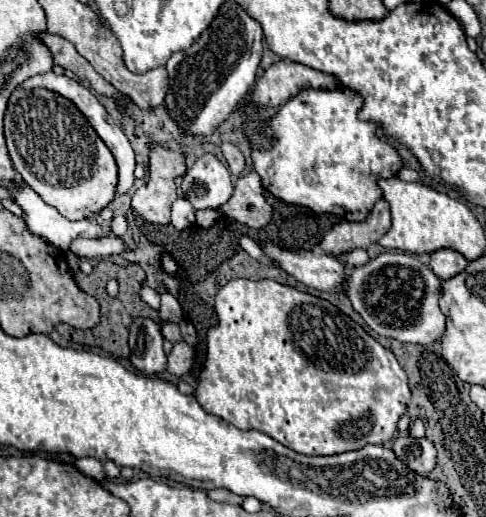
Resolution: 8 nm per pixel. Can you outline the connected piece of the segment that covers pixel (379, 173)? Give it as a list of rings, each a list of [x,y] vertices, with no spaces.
[[[305,89],[291,101],[287,101],[277,115],[271,117],[267,133],[275,137],[271,149],[253,151],[253,169],[259,173],[263,187],[285,203],[309,207],[317,213],[333,213],[347,221],[365,221],[373,205],[381,199],[379,179],[393,177],[401,167],[403,159],[397,149],[377,137],[379,123],[367,123],[357,117],[363,107],[363,97],[353,89],[331,89],[317,91]]]

